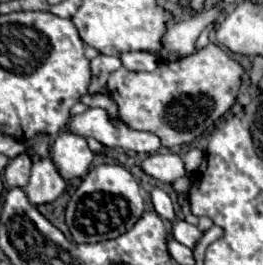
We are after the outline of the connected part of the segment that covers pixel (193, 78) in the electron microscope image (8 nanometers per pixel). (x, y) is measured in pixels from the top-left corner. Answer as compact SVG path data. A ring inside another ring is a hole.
M209 43L207 47L197 49L195 53L187 55L187 57L181 57L171 63L165 61L153 73L135 73L135 71L127 71L125 67L121 67L111 73L111 77L107 81L107 91L109 91L109 97L119 107L119 117L129 127L155 133L161 139L161 145L171 149L177 145L191 143L235 103L243 73L245 73L245 67L241 63L237 63L235 59L231 59L223 47Z

